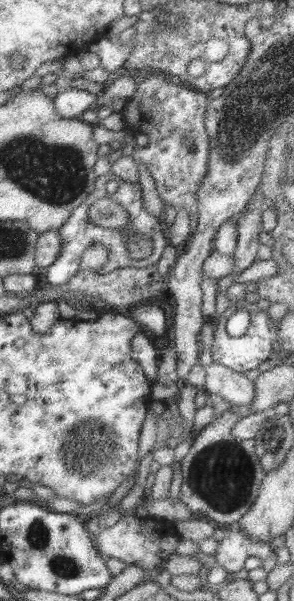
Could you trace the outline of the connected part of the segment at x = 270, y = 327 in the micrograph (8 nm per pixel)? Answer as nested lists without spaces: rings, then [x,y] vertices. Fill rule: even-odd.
[[[243,300],[237,302],[230,302],[229,307],[222,312],[222,314],[217,319],[216,329],[213,333],[213,343],[211,345],[213,358],[219,357],[226,367],[243,374],[246,370],[252,370],[257,366],[260,366],[264,360],[273,358],[274,352],[271,348],[272,344],[277,344],[276,340],[276,329],[278,329],[278,322],[273,322],[268,312],[263,311],[258,308],[256,303],[250,303]],[[246,309],[246,312],[250,314],[250,322],[245,330],[245,333],[239,337],[228,336],[225,331],[225,322],[227,318],[236,312],[236,310]]]

